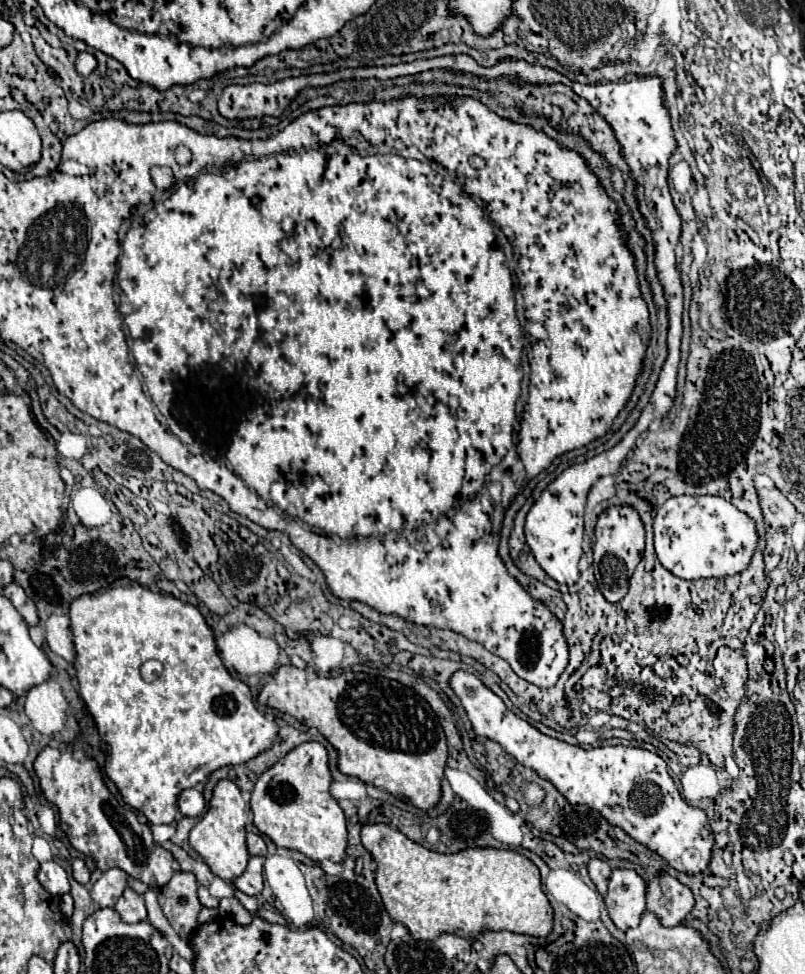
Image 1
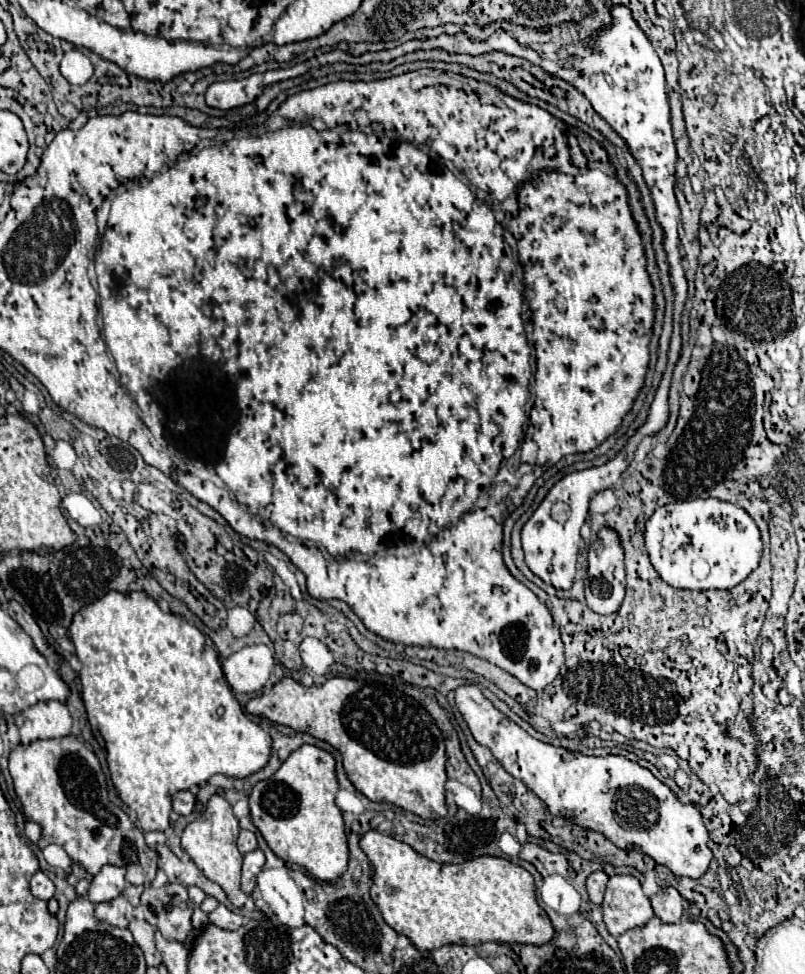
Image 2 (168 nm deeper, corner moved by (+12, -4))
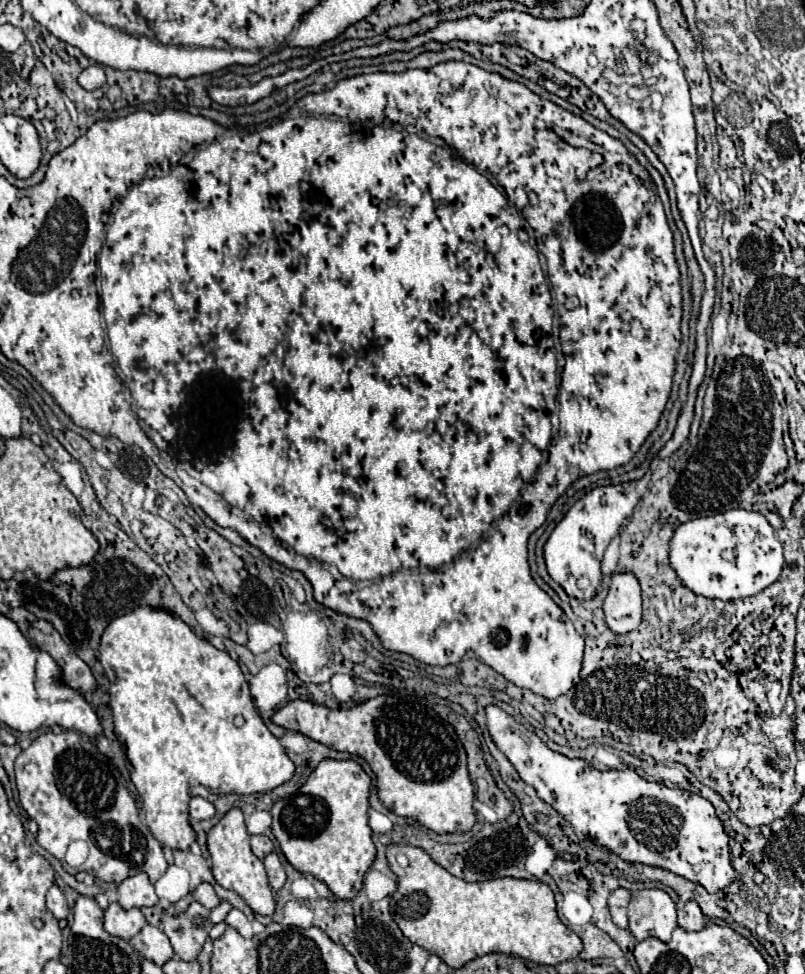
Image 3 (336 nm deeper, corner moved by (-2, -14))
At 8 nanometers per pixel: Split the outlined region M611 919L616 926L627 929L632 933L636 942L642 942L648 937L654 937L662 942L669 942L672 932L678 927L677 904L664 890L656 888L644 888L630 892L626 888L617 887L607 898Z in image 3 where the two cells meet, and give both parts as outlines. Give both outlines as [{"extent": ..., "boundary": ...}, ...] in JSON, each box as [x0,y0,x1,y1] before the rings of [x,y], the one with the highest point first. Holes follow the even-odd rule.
[{"extent":[607,887,631,929],"boundary":[[[617,887],[607,898],[608,909],[611,919],[621,929],[628,929],[627,905],[630,901],[631,892],[626,888]]]},{"extent":[627,890,678,943],"boundary":[[[636,890],[631,893],[627,905],[627,930],[637,943],[648,937],[669,942],[672,932],[678,927],[677,907],[664,890]]]}]

